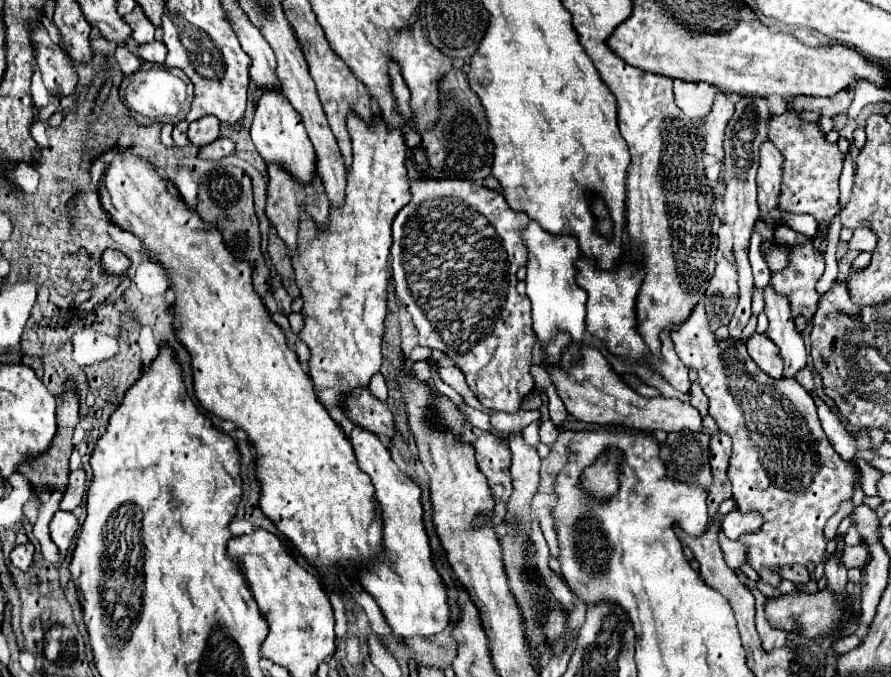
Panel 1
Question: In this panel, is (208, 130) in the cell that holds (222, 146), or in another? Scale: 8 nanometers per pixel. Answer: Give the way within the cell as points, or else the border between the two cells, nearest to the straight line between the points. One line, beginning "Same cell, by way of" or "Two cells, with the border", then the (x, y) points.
Two cells, with the border (199, 147), (206, 146), (206, 144), (213, 142), (214, 140), (216, 140), (216, 138), (219, 138), (219, 135)

